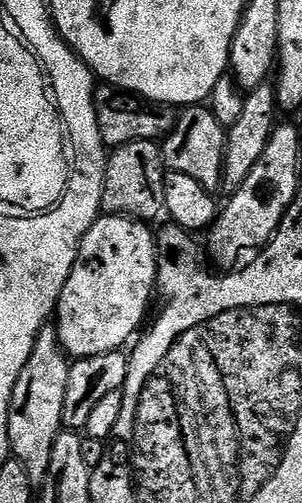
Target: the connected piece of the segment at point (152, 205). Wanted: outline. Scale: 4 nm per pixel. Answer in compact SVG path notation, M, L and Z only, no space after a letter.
M158 141L130 142L114 147L107 159L103 185L102 213L121 214L124 218L138 218L140 222L154 223L154 218L165 211L165 167Z

